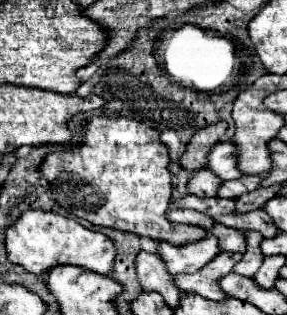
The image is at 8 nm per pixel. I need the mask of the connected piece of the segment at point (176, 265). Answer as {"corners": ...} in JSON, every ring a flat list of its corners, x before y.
{"corners":[[207,233,205,239,181,247,167,241,157,241,157,255,165,261,167,271,171,273,195,273,205,267,217,253,217,239,211,233]]}

